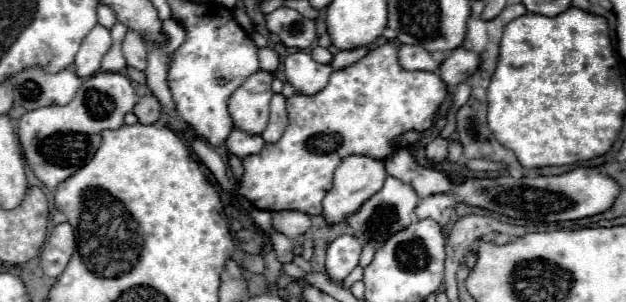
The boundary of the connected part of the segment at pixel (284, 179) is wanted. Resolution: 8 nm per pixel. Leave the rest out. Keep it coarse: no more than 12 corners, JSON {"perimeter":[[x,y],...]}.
{"perimeter":[[395,42],[287,98],[241,158],[259,210],[321,214],[345,156],[385,160],[447,96]]}

